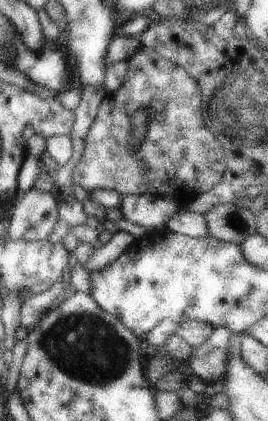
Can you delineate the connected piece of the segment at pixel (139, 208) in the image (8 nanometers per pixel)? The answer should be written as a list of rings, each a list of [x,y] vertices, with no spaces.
[[[125,194],[121,198],[120,211],[123,218],[151,232],[180,211],[180,205],[175,199],[153,197],[153,194]]]

